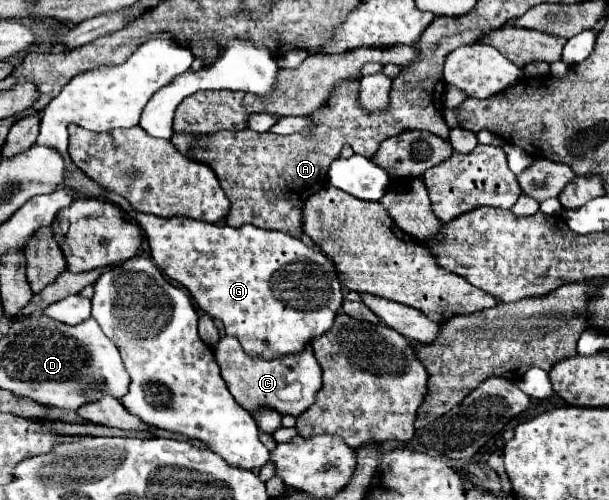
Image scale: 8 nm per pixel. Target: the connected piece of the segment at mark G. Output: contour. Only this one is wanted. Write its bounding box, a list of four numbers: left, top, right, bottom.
[121,201,343,359]

